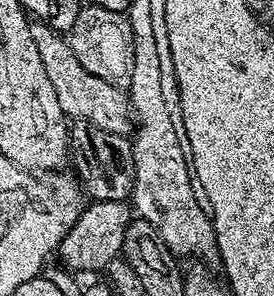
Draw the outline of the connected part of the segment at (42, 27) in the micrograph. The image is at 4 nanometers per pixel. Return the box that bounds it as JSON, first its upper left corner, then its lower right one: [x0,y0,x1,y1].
[32,23,133,136]

